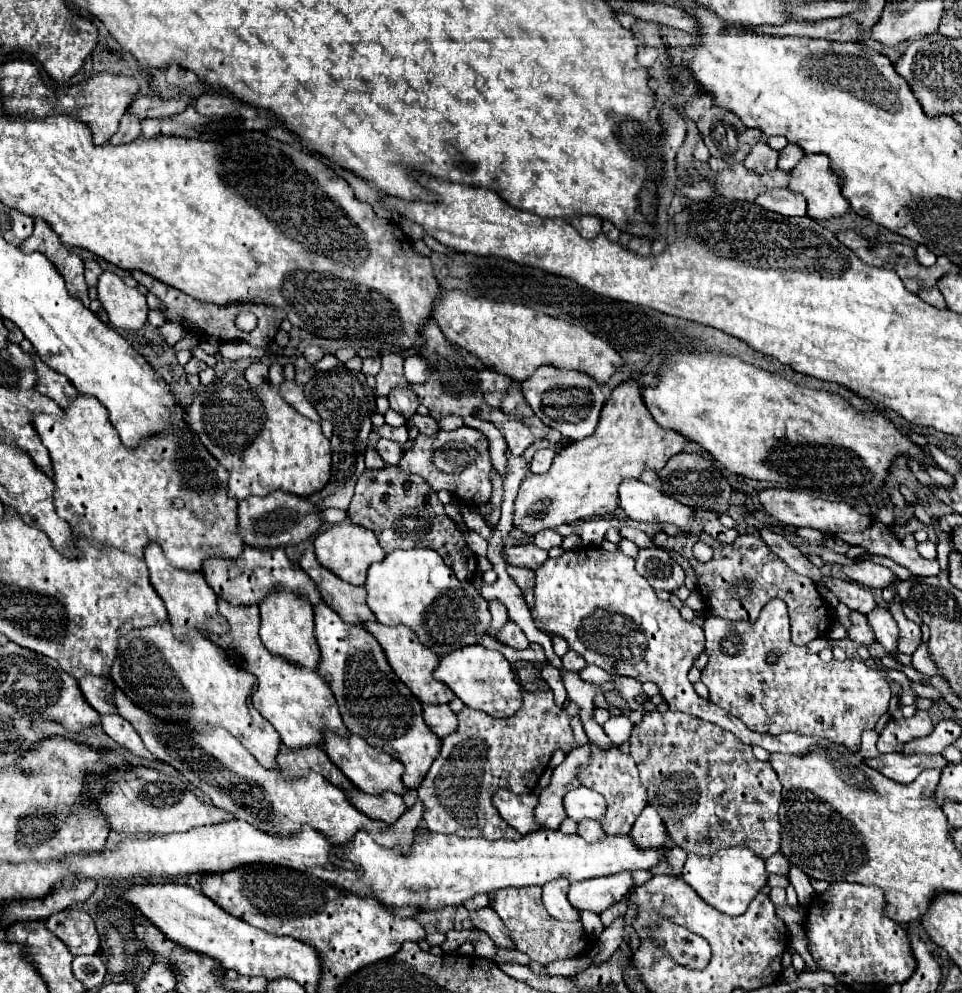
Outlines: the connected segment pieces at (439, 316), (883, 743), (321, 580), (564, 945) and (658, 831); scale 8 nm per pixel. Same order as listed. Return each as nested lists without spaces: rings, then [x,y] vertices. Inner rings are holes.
[[[441,291],[441,299],[433,309],[433,319],[449,341],[473,353],[485,367],[519,383],[529,379],[541,365],[553,365],[561,371],[587,373],[599,385],[605,385],[625,363],[609,343],[589,333],[585,327],[569,325],[511,301],[471,297],[463,291]]]
[[[903,705],[901,711],[909,719],[905,719],[905,717],[903,719],[891,719],[887,723],[887,727],[883,729],[883,733],[879,735],[879,741],[877,741],[877,749],[881,753],[903,751],[905,743],[909,743],[913,739],[921,739],[933,731],[933,723],[931,723],[931,717],[927,711],[919,711],[919,709],[907,707],[907,705]]]
[[[307,551],[301,557],[299,565],[315,581],[325,603],[333,611],[337,611],[345,623],[363,627],[365,621],[375,621],[375,615],[371,613],[371,609],[365,603],[367,591],[363,587],[349,585],[349,583],[341,581],[339,577],[335,577],[331,571],[327,571],[325,567],[319,565],[319,561],[315,559],[315,553],[311,553],[311,551]]]
[[[519,887],[519,889],[501,889],[493,901],[495,913],[503,919],[505,927],[509,929],[511,939],[515,941],[515,949],[527,953],[533,961],[547,965],[559,959],[577,957],[587,949],[589,937],[581,925],[581,921],[565,923],[553,919],[543,903],[541,903],[541,887]]]
[[[647,805],[637,817],[631,829],[631,839],[635,839],[637,845],[641,847],[661,847],[661,849],[665,847],[667,831],[659,813],[651,805]]]

